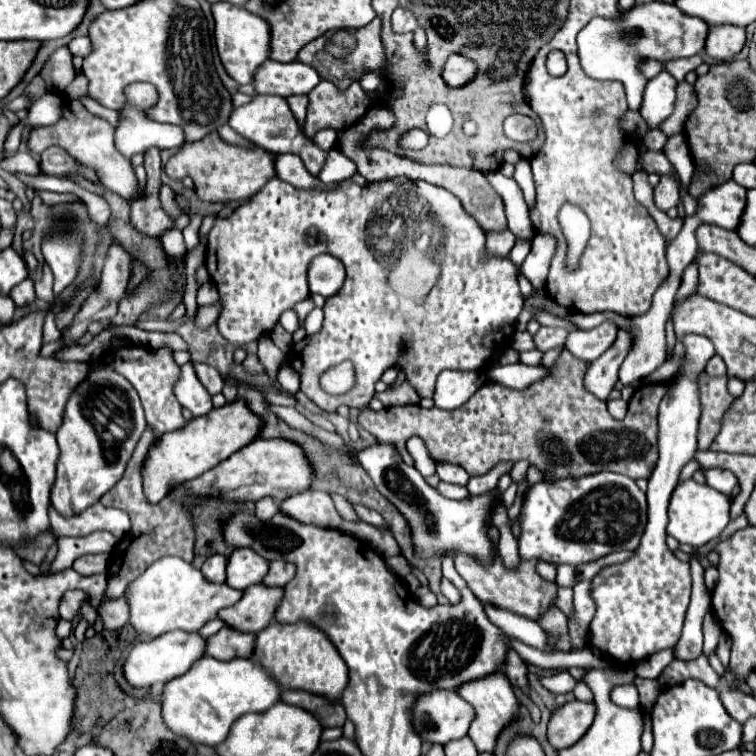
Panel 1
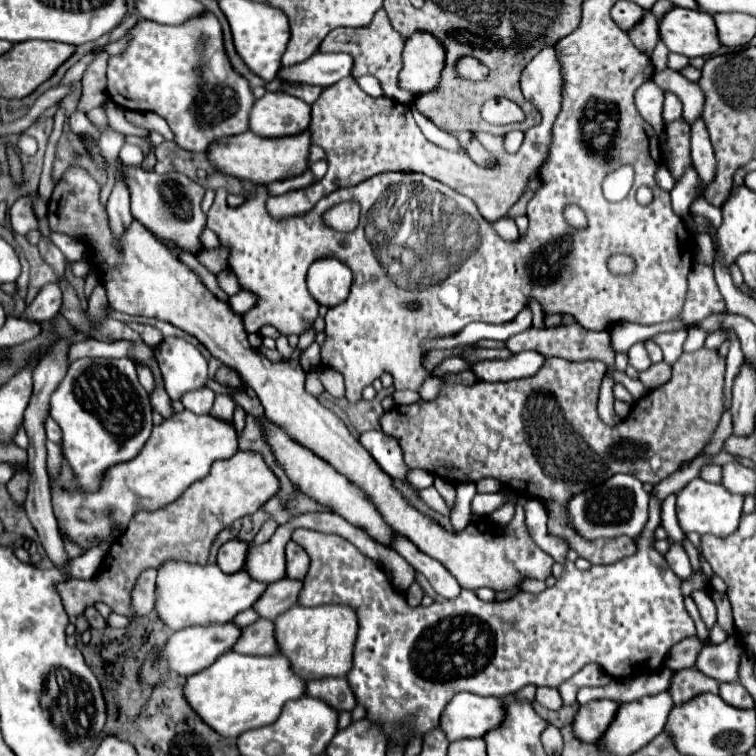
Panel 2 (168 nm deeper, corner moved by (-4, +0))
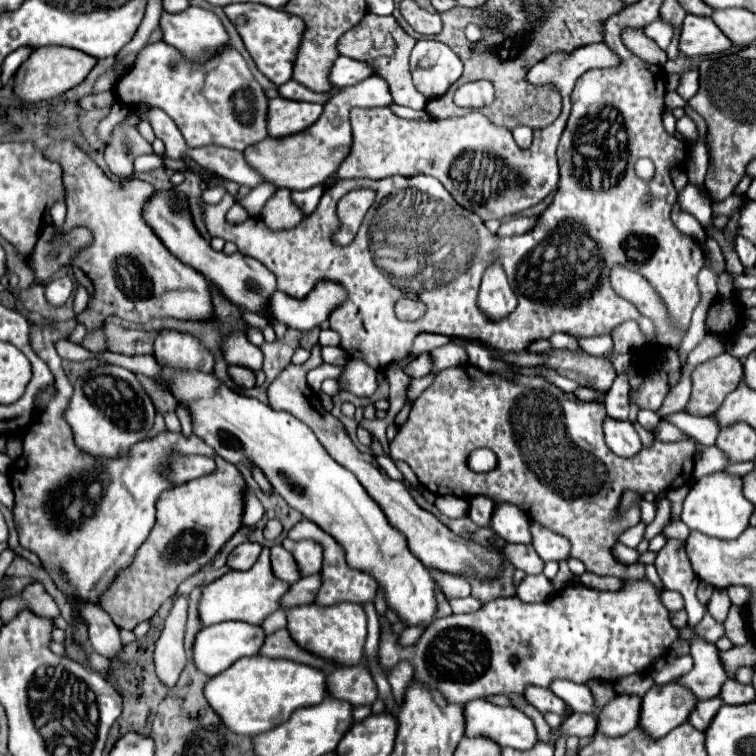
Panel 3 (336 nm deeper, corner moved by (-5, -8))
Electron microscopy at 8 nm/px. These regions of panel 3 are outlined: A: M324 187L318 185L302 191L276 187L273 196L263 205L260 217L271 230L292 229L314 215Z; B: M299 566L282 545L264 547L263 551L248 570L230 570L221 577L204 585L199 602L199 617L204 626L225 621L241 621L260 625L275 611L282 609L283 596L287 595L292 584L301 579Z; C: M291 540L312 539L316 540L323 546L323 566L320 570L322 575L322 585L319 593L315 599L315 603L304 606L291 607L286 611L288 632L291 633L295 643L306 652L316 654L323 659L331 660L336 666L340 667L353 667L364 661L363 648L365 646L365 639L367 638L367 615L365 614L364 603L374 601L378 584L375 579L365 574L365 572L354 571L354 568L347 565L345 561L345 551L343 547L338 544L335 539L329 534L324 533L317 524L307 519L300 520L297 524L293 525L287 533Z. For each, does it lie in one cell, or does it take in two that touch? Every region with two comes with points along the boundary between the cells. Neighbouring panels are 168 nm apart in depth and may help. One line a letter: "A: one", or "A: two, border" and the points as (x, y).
A: two, border (291, 191), (290, 199), (304, 218)
B: two, border (270, 547), (269, 560), (272, 571), (280, 579), (291, 584)
C: two, border (315, 603), (328, 605), (339, 601), (353, 601), (362, 604)

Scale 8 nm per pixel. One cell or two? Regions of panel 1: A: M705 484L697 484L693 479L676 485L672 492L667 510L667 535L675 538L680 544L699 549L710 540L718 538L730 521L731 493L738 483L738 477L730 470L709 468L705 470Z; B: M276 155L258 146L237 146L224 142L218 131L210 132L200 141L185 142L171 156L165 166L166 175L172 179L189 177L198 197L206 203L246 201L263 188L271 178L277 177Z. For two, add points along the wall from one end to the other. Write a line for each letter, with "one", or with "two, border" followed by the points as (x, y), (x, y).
A: two, border (705, 484), (707, 483), (723, 494), (730, 495)
B: one

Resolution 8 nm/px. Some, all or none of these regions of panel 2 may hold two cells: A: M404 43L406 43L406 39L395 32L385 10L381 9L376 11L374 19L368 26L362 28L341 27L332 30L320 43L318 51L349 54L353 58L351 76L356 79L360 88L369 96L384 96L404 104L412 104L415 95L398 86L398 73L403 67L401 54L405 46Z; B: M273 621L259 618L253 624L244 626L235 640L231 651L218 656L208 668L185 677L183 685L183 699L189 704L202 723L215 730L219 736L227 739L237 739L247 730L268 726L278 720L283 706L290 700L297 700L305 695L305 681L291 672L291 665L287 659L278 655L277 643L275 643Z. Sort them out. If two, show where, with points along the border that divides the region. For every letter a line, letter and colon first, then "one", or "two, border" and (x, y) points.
A: two, border (356, 79), (366, 74), (373, 75), (379, 82), (383, 95)
B: two, border (231, 651), (251, 655), (277, 653)

